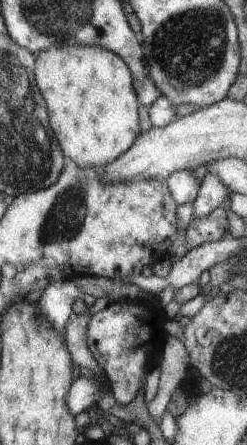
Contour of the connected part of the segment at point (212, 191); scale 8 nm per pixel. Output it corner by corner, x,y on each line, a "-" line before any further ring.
205,174
201,184
198,187
197,196
191,202
193,206
193,218
207,218
207,214
211,210
219,207
226,196
231,193
219,182
217,176
213,174

